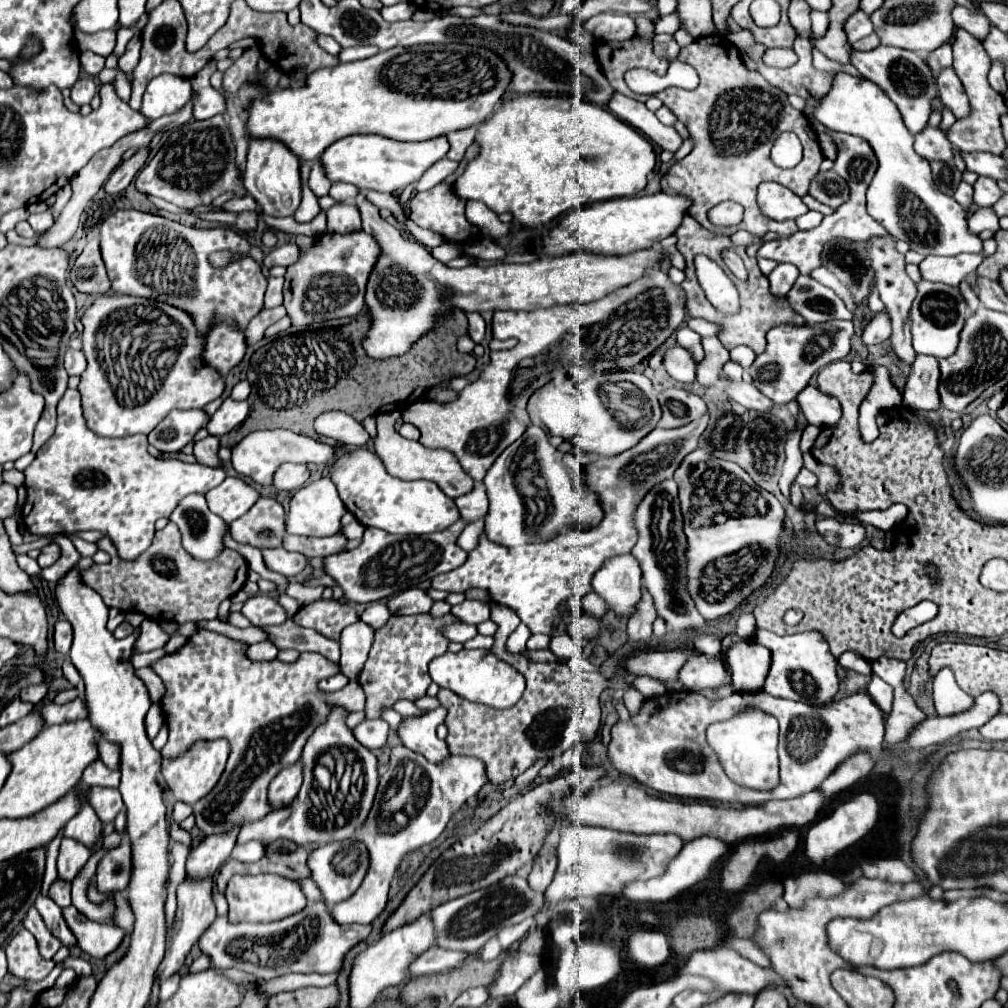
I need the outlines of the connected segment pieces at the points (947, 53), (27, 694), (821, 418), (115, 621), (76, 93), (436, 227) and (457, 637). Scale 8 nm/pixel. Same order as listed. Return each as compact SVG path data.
M943 44L941 48L937 48L935 52L931 52L927 56L927 64L933 72L933 76L937 76L941 72L941 68L949 68L953 62L953 56L951 56L951 46L949 44Z
M45 674L45 682L43 682L43 684L33 684L33 686L29 686L29 688L25 688L25 690L19 694L19 698L21 698L23 702L39 704L39 702L45 698L47 690L49 690L49 682L47 682L47 674Z
M809 384L799 396L797 402L807 422L818 427L833 426L842 415L841 404L833 396L821 392L815 384Z
M113 607L109 608L109 616L107 621L107 630L109 630L109 632L113 632L113 630L115 630L115 628L117 628L117 626L119 626L119 624L121 624L121 622L124 621L125 619L124 613L125 612L117 608Z
M81 78L81 80L77 80L75 86L71 88L71 100L73 100L75 104L83 106L83 104L89 104L89 102L93 100L95 92L97 92L95 82L93 82L91 78Z
M437 184L429 192L415 194L411 198L411 220L455 244L465 244L479 234L465 218L465 200L457 198L449 184Z
M455 622L455 624L447 624L441 628L443 636L447 636L447 640L451 642L467 642L473 636L477 636L477 628L471 624L463 624L463 622Z

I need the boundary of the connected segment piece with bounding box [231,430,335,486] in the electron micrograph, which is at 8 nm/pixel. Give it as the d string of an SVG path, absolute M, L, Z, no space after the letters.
M257 430L245 436L235 448L233 448L233 468L237 474L251 478L253 482L261 486L271 486L273 484L273 474L275 470L285 464L285 462L295 462L295 464L327 464L335 456L335 450L327 444L315 442L313 438L299 436L291 430Z

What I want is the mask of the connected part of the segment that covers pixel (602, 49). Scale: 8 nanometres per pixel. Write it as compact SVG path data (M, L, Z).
M639 16L639 18L635 18L635 24L637 24L637 32L635 32L633 38L629 38L629 40L625 40L625 42L601 42L601 44L597 44L597 60L599 60L601 68L603 68L603 74L607 76L607 80L611 82L611 86L613 86L619 94L625 94L625 96L631 96L631 98L635 98L635 100L645 102L647 96L635 94L635 92L631 92L631 90L627 88L627 84L625 84L625 80L623 80L623 74L625 74L627 70L631 70L631 68L639 68L639 66L641 66L641 68L653 70L653 72L657 72L657 74L663 76L663 74L667 74L669 60L663 58L663 56L655 56L655 52L653 52L653 30L655 30L653 20L649 20L649 18L645 18L645 16Z

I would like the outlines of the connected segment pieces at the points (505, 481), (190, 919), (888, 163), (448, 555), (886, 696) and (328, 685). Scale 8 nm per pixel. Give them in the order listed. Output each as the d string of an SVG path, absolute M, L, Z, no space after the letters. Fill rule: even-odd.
M529 426L529 430L513 442L505 452L493 462L485 476L487 496L489 496L489 514L485 518L485 530L489 540L503 544L503 546L519 546L533 540L549 540L559 534L561 526L567 528L591 528L597 526L603 518L597 494L593 494L585 484L579 484L579 464L573 454L563 454L557 448L553 448L547 440L547 434L539 426ZM521 450L535 452L535 462L539 466L537 474L545 482L547 490L547 502L549 510L537 510L531 504L527 506L527 496L521 492L519 474L517 468L527 468L527 460L515 460L515 454Z
M207 876L203 880L193 880L193 878L185 878L183 884L179 884L177 888L177 914L175 914L175 922L167 932L167 952L165 958L157 970L157 978L169 978L171 974L179 972L179 968L183 966L183 960L187 956L187 952L191 950L191 946L199 940L199 936L203 934L205 928L209 928L209 924L215 920L215 904L213 904L213 878Z
M837 74L833 78L829 96L825 96L819 102L819 108L815 108L815 120L821 122L829 130L861 136L875 150L879 168L871 186L867 188L867 212L893 238L909 242L911 250L923 256L929 256L929 254L957 256L961 252L983 254L981 238L977 234L971 234L967 228L967 212L951 196L945 196L943 192L939 192L939 188L933 182L929 162L913 150L913 136L905 128L897 106L873 82L859 80L849 74ZM905 194L917 196L937 222L935 234L925 234L923 242L913 242L901 224L899 210L901 210L901 200Z
M459 518L451 528L425 536L395 536L379 528L365 528L363 540L355 550L325 558L325 570L343 588L351 602L367 604L389 598L413 586L425 586L433 576L459 568L467 560L467 552L457 546L457 538L467 522Z
M873 674L871 684L869 684L869 688L867 688L867 694L869 694L869 696L871 696L871 700L881 708L881 712L883 712L883 716L885 716L885 720L887 720L887 718L889 718L889 714L891 714L893 688L891 688L887 682L883 682L879 676L875 676L875 674Z
M339 672L339 674L331 676L331 678L321 680L321 682L319 682L319 688L321 688L321 690L325 690L325 692L329 692L329 690L341 690L347 682L349 682L349 680Z

